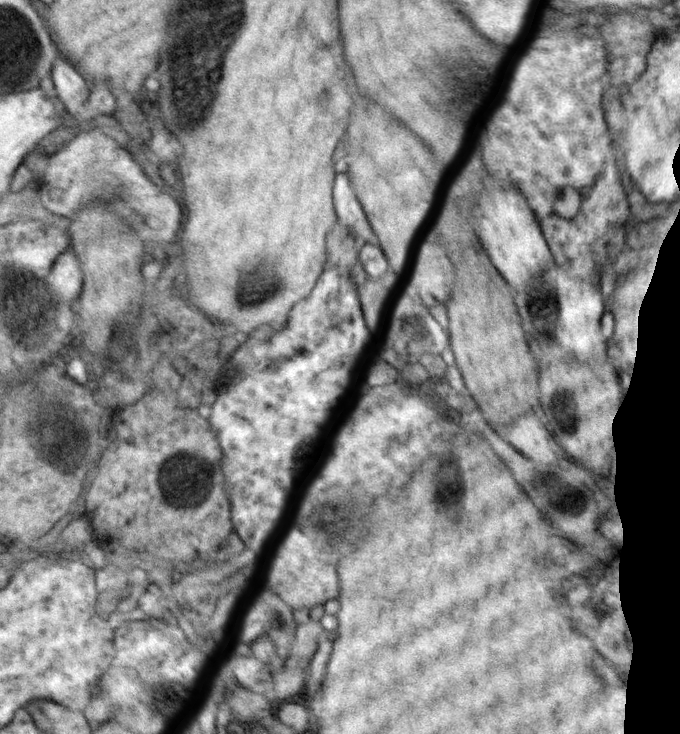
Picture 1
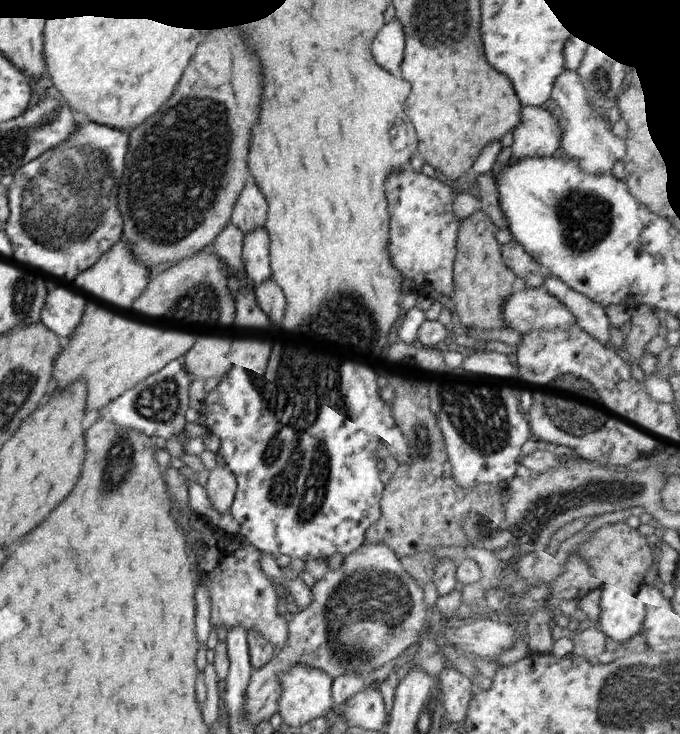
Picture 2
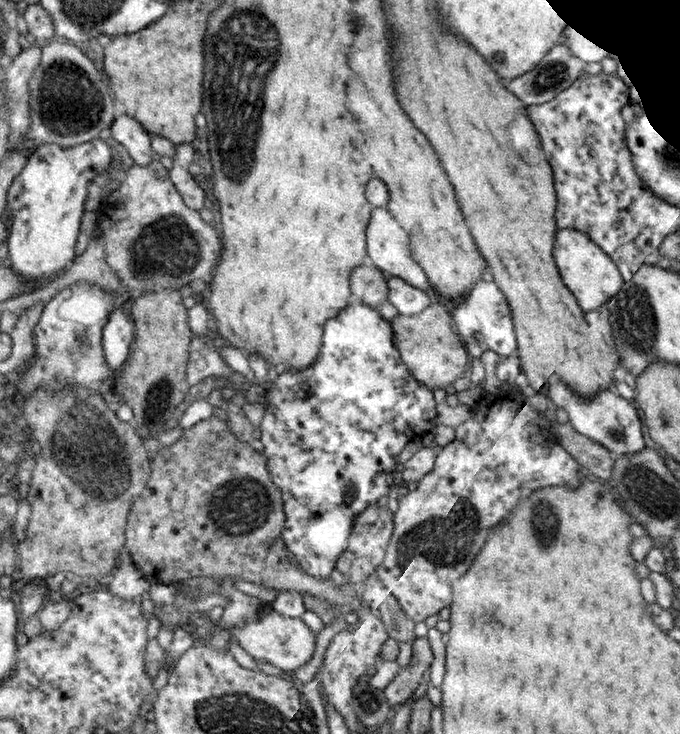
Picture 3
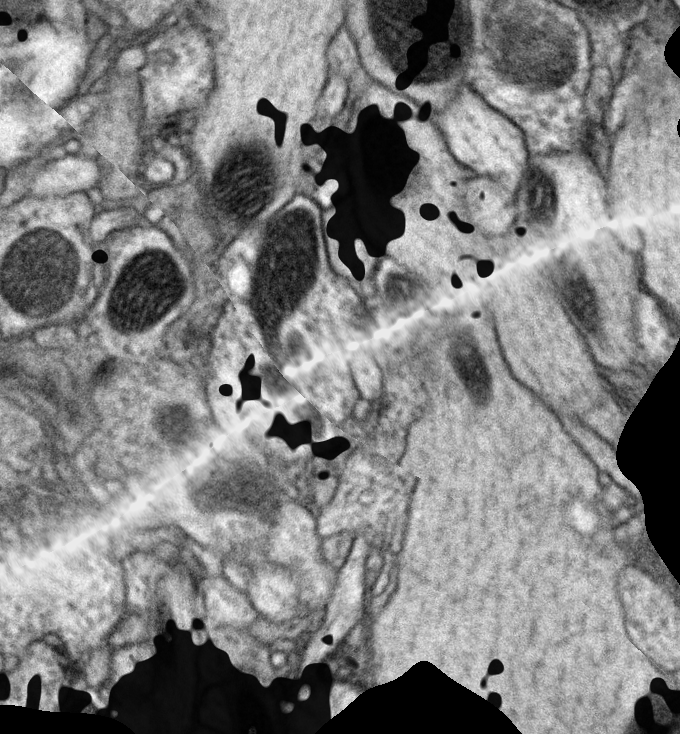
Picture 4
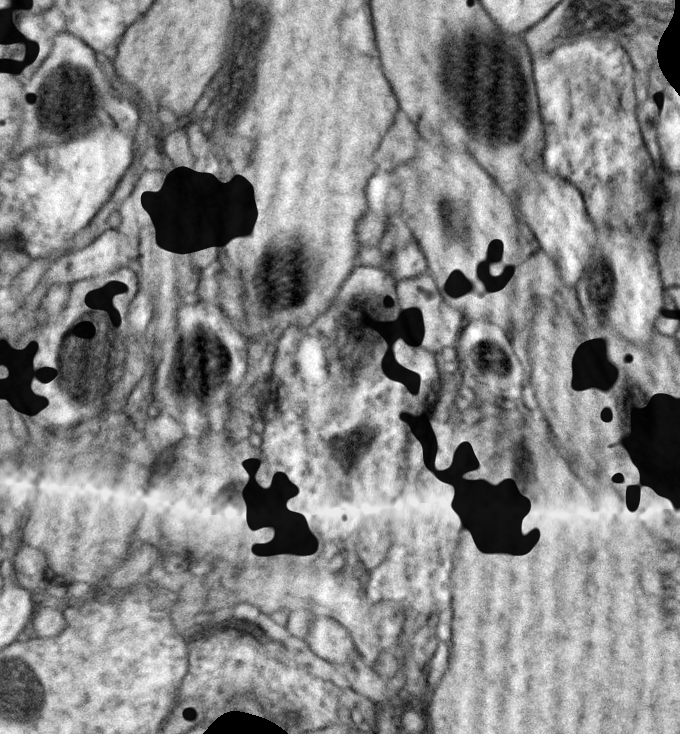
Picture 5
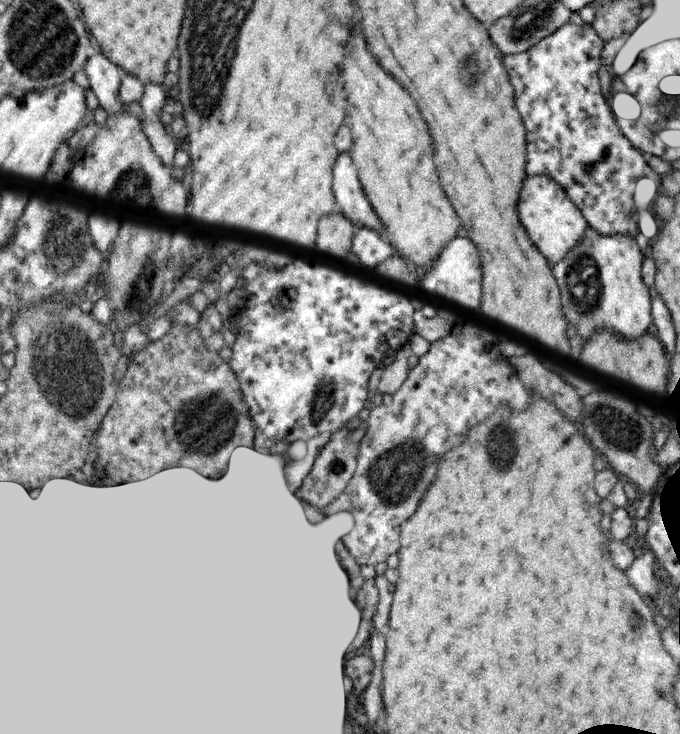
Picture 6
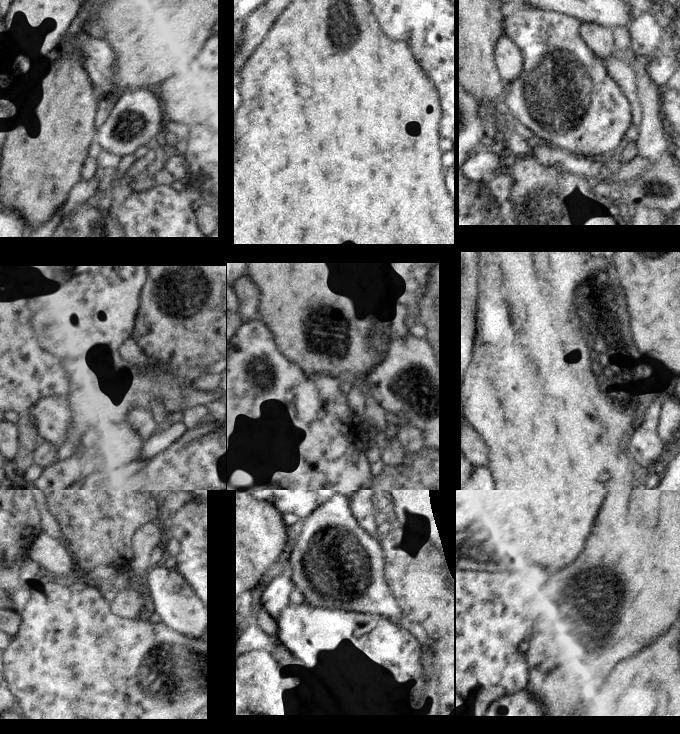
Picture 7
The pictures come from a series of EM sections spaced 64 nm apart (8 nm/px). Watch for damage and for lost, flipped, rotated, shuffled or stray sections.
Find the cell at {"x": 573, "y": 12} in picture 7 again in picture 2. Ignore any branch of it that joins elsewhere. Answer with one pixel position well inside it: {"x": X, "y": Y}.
{"x": 526, "y": 310}

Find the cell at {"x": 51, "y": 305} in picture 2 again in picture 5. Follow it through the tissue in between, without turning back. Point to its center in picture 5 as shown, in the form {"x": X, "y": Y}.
{"x": 540, "y": 279}

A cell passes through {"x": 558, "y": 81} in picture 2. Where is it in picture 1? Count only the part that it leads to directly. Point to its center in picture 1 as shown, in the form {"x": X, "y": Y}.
{"x": 6, "y": 50}

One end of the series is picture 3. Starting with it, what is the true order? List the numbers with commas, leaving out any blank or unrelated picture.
3, 6, 1, 7, 5, 4, 2

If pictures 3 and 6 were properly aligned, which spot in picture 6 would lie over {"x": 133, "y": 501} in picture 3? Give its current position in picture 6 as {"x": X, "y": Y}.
{"x": 102, "y": 414}

